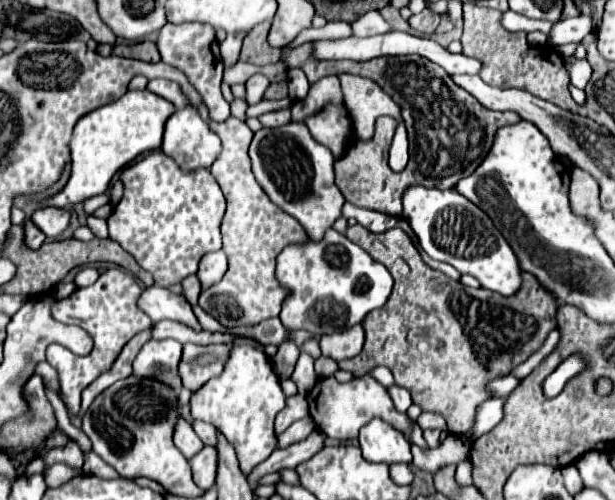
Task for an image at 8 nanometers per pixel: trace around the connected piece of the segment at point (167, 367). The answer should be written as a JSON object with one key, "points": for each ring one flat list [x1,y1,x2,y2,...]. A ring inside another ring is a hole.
{"points":[[175,339,163,341,147,341,135,359,133,375,139,377,155,377,165,385,181,389,181,381,177,375,177,365,181,359,181,343]]}

